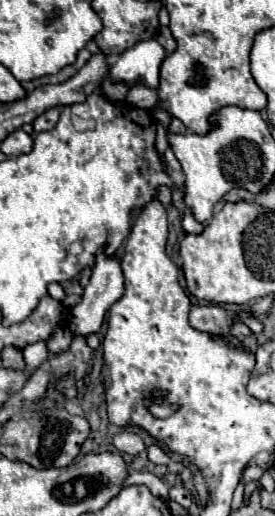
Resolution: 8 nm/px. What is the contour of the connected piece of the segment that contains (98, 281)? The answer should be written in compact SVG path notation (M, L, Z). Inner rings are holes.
M98 249L92 277L86 285L82 301L70 311L70 331L76 335L96 333L104 321L104 313L124 295L124 273L118 255L106 255Z

